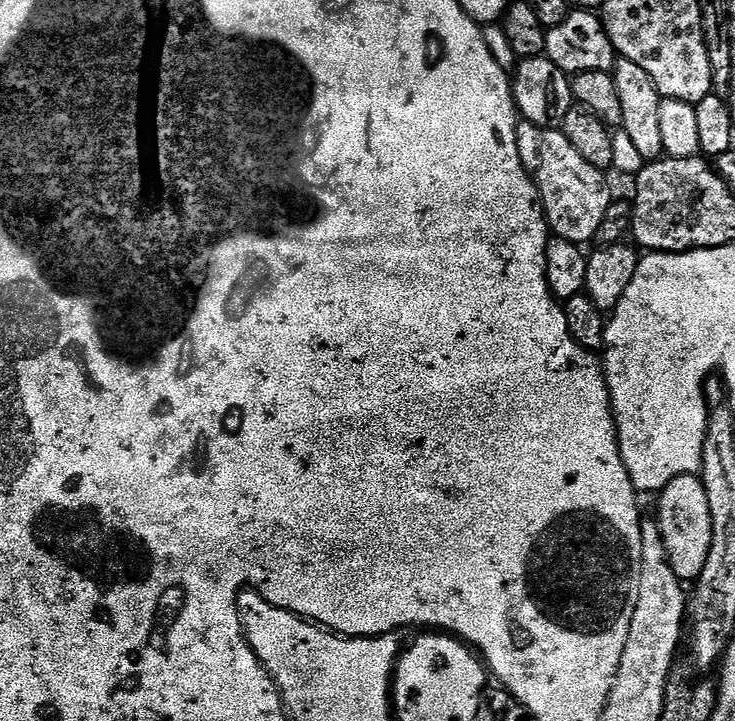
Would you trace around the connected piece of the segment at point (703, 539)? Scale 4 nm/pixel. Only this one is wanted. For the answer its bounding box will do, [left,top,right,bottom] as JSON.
[656,478,712,581]

